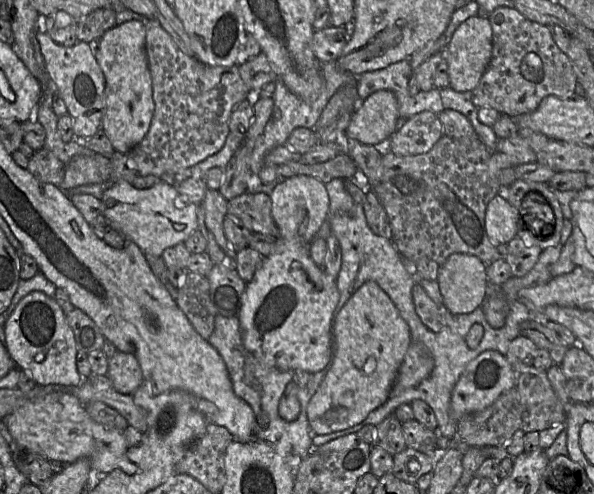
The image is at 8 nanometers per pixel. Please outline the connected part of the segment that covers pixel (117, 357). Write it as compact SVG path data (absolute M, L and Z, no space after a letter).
M117 351L109 359L107 375L113 387L122 394L132 395L144 383L140 364L129 352Z

